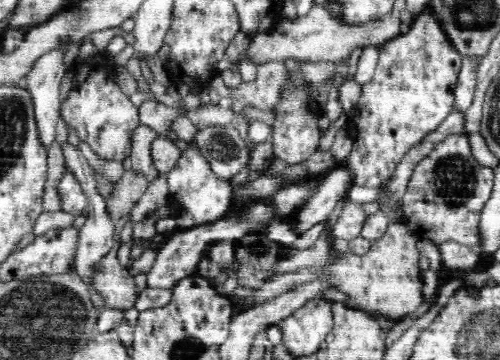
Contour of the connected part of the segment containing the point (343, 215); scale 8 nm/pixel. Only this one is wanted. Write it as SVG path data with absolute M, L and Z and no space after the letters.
M347 199L333 226L333 238L343 238L350 241L361 236L364 224L369 217L362 203L354 203L354 201Z

